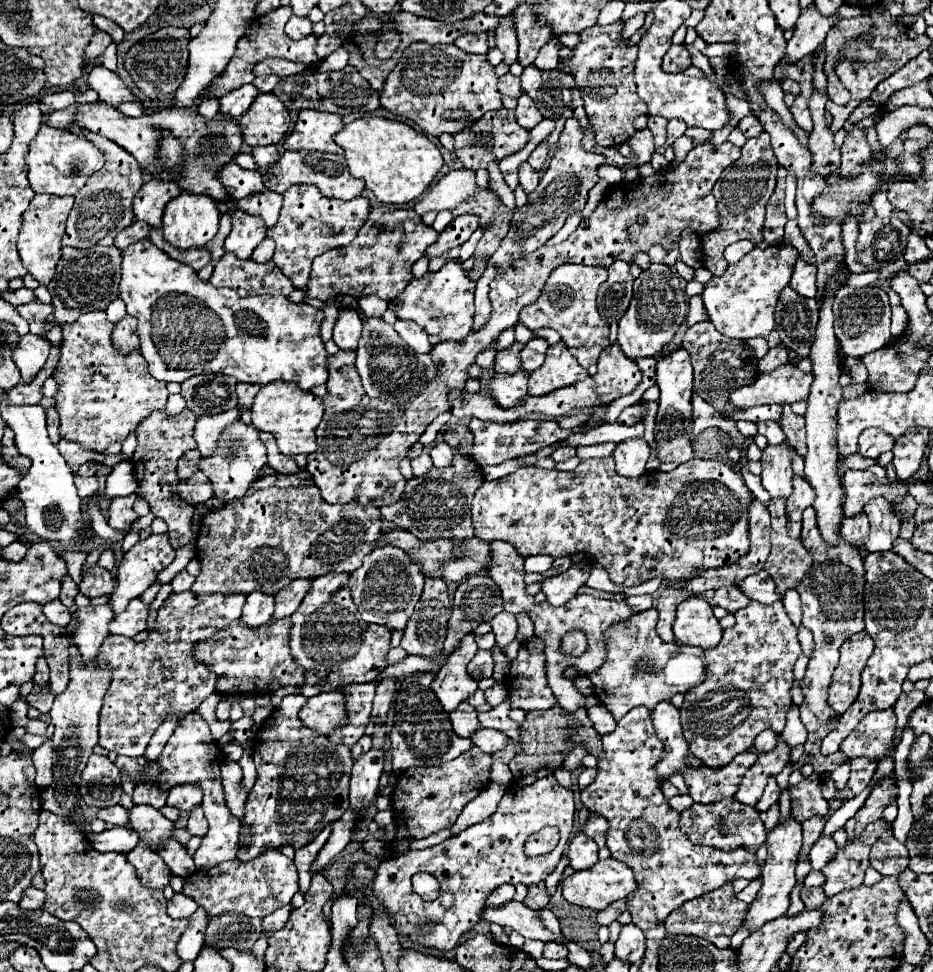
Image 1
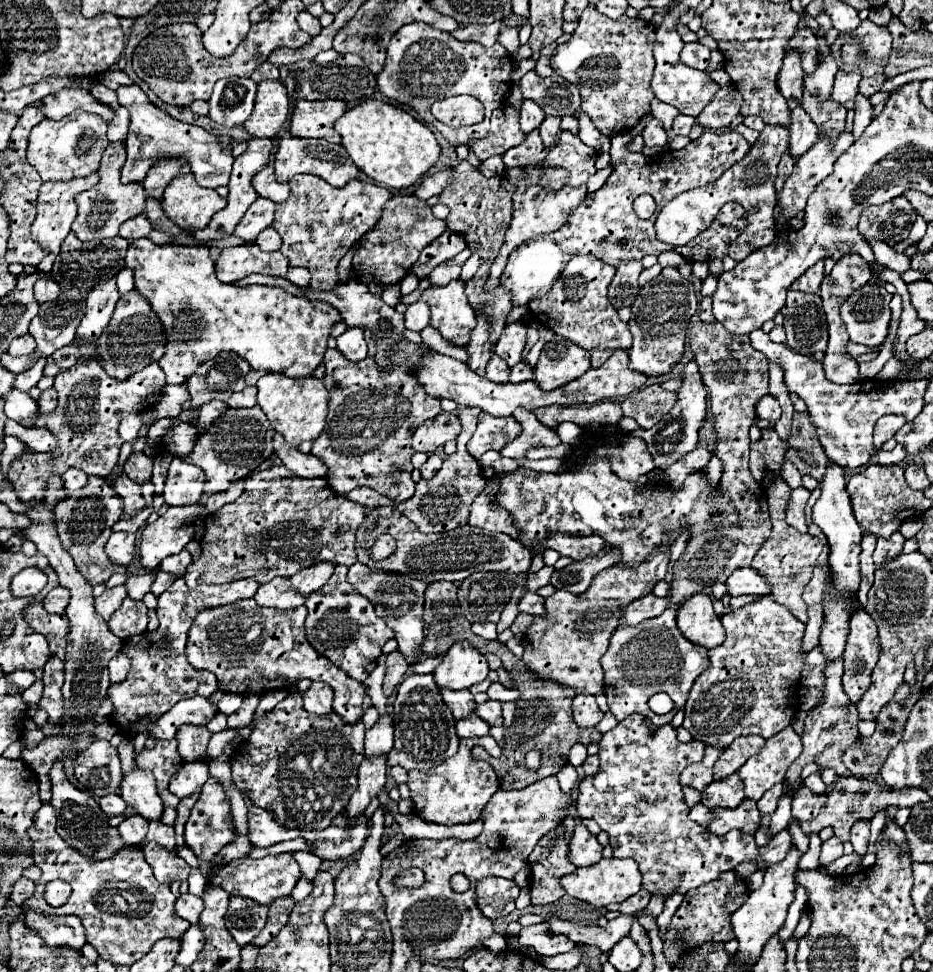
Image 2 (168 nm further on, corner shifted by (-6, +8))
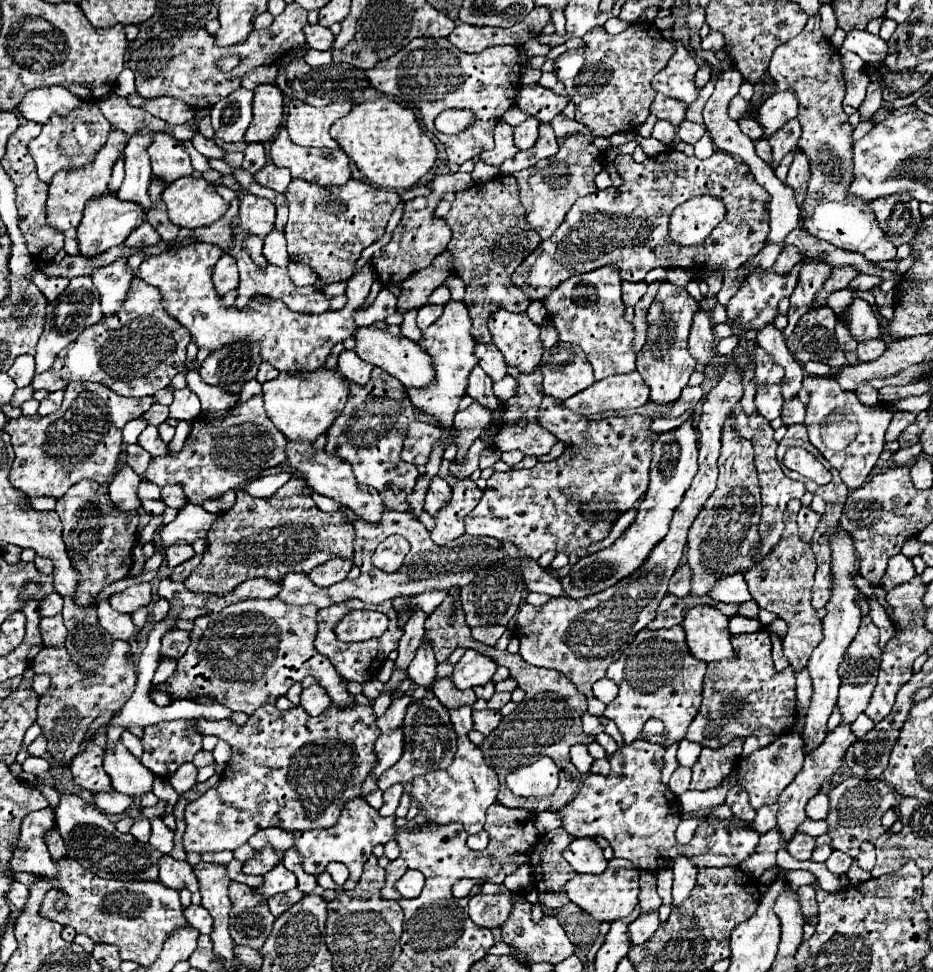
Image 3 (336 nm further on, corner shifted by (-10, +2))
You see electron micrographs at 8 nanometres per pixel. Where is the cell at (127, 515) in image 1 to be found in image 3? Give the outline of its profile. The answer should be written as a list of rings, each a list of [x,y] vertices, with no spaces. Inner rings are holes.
[[[125,465],[123,469],[119,469],[115,473],[113,481],[109,483],[109,495],[117,509],[121,509],[121,511],[139,511],[141,509],[141,499],[137,497],[139,483],[141,483],[141,477],[129,465]]]

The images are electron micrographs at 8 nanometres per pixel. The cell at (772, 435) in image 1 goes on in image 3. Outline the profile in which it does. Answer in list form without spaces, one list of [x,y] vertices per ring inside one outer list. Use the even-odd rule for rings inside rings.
[[[779,385],[759,389],[759,393],[755,395],[755,405],[757,405],[759,415],[763,415],[767,421],[777,419],[781,415],[781,409],[783,409],[783,397],[781,397]]]

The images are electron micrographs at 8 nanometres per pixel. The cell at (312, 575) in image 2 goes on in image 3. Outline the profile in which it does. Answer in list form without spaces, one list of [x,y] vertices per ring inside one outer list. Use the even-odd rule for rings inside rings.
[[[331,559],[319,567],[315,567],[307,577],[319,585],[319,587],[331,587],[333,583],[339,583],[347,577],[349,569],[353,567],[353,561],[339,561],[339,559]]]

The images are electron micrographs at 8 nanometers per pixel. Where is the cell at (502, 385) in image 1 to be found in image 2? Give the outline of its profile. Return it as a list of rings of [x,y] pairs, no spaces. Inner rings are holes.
[[[493,353],[489,363],[487,363],[487,375],[485,377],[489,381],[495,381],[495,383],[509,383],[509,367],[507,367],[507,363],[503,363],[503,359],[499,359]]]

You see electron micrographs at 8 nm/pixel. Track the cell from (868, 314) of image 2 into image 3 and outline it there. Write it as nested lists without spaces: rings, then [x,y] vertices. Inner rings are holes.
[[[879,337],[879,339],[867,339],[865,343],[859,343],[857,347],[857,357],[861,361],[873,361],[877,359],[883,351],[887,349],[887,343]]]

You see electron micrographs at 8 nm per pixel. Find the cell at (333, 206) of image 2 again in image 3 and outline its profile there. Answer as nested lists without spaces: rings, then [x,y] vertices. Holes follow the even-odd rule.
[[[293,179],[287,189],[289,221],[285,225],[287,251],[291,261],[309,265],[323,285],[349,279],[361,251],[385,233],[385,225],[401,203],[399,193],[381,191],[369,183],[349,179],[343,187],[317,187]]]

